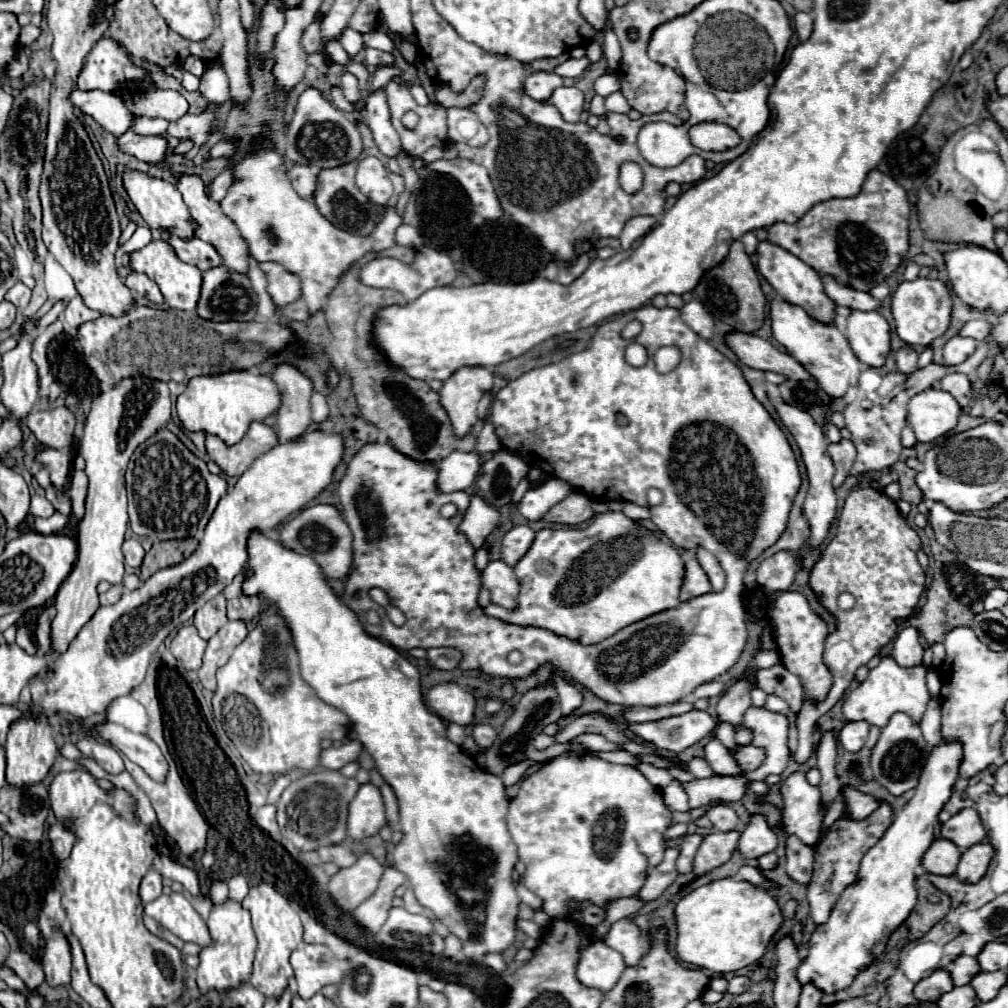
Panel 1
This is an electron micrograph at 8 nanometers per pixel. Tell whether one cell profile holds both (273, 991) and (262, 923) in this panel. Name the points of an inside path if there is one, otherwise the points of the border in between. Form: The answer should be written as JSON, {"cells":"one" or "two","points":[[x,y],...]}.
{"cells":"one","points":[[266,981],[276,943]]}

